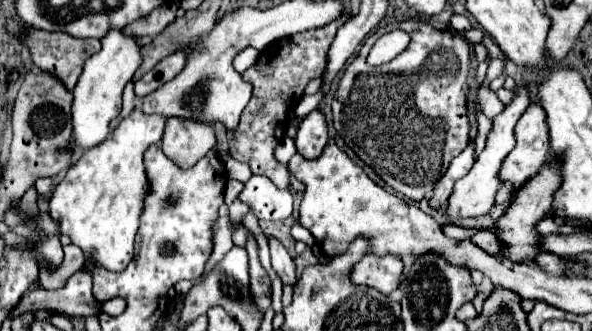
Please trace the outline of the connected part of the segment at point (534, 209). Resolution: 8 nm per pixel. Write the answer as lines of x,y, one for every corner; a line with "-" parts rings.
548,156
544,168
532,180
528,180
528,184
524,184
524,188
520,188
520,192
516,192
510,210
496,224
496,228
500,230
498,236
502,240
506,240
506,246
508,246
504,252
506,258
522,262
524,258
532,260
538,254
536,248
532,248
532,240
536,240
536,236
538,236
534,230
534,224
538,224
538,220
544,218
548,204
552,204
552,192
556,192
556,184
560,184
560,176
556,176
556,168
552,168
552,158

